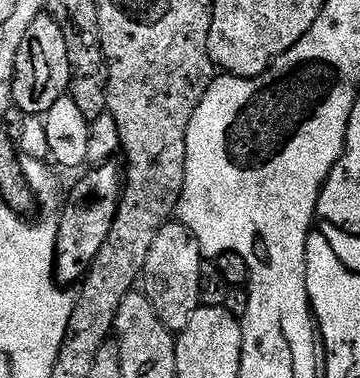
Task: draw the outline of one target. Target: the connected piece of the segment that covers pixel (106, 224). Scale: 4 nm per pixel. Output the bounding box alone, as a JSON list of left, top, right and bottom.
[55,162,125,286]

